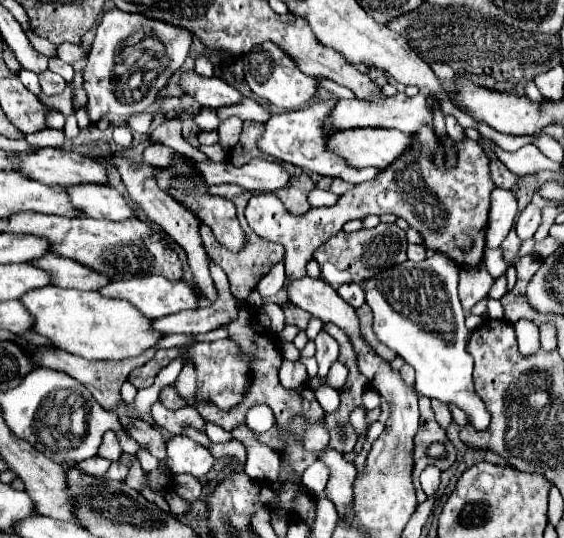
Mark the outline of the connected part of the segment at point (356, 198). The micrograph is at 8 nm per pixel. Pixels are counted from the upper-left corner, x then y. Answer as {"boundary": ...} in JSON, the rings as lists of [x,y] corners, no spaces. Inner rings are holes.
{"boundary":[[[422,127],[418,135],[412,135],[410,151],[404,151],[392,167],[384,167],[370,183],[354,185],[346,191],[336,205],[332,207],[316,207],[306,215],[296,217],[282,207],[282,201],[276,193],[254,195],[246,207],[248,225],[264,239],[282,243],[286,249],[284,265],[288,279],[298,279],[306,275],[306,263],[312,259],[314,251],[334,237],[342,225],[350,219],[362,219],[364,215],[382,215],[392,213],[402,217],[410,227],[414,227],[422,239],[424,247],[434,253],[442,253],[450,257],[460,269],[476,267],[484,259],[486,247],[486,221],[490,211],[490,193],[496,185],[490,181],[488,159],[480,145],[468,137],[462,141],[454,141],[452,137],[440,139],[432,127]],[[456,149],[458,163],[454,167],[436,167],[434,155],[436,151],[444,151],[444,155]]]}

